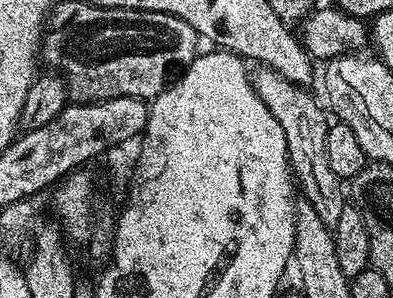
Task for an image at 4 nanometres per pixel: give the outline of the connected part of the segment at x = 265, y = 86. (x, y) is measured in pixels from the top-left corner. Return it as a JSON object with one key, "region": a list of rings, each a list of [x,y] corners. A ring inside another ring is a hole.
{"region":[[[260,68],[251,75],[252,87],[258,92],[262,104],[270,108],[274,120],[282,124],[282,133],[286,136],[288,149],[288,165],[298,183],[303,201],[318,212],[318,220],[329,228],[338,224],[338,215],[346,204],[346,194],[340,191],[341,183],[330,172],[330,164],[326,164],[326,132],[330,125],[329,119],[324,119],[326,110],[308,95],[309,91],[303,86],[295,86],[286,76],[267,68]]]}

